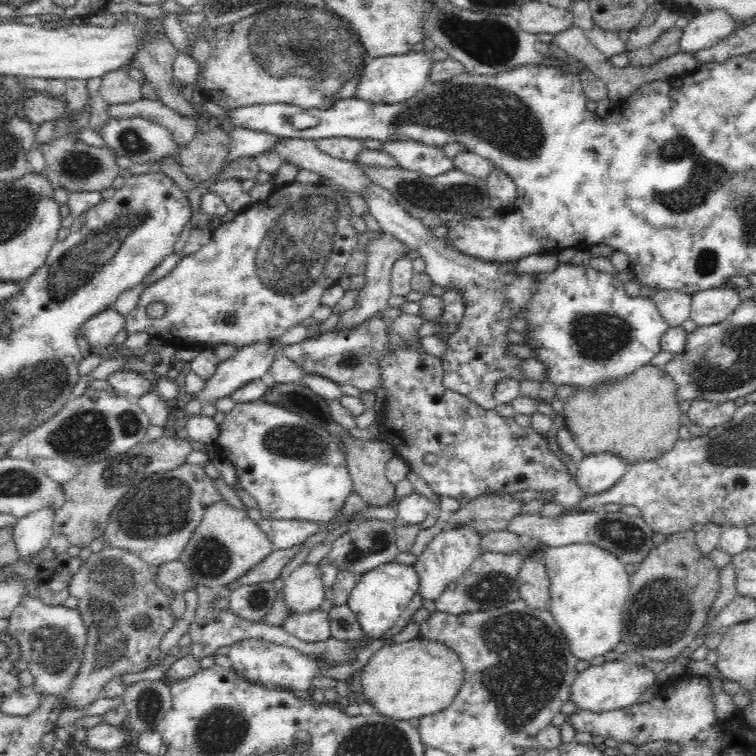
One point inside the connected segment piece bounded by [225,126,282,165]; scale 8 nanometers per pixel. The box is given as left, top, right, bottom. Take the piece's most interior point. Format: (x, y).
(245, 143)

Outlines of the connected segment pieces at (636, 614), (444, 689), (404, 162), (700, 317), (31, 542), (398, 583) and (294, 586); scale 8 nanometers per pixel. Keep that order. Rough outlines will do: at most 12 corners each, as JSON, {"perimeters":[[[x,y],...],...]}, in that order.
{"perimeters":[[[694,531],[630,575],[627,648],[676,657],[708,624],[720,569]],[[418,635],[362,668],[363,696],[399,721],[436,714],[465,679],[447,644]],[[416,140],[381,144],[398,167],[424,176],[454,169],[440,147]],[[739,288],[691,294],[689,319],[722,322],[740,306]],[[42,506],[18,518],[13,537],[21,560],[48,546],[55,512]],[[393,560],[359,575],[346,603],[364,638],[396,626],[417,592]],[[304,562],[285,579],[292,612],[324,602],[321,564]]]}

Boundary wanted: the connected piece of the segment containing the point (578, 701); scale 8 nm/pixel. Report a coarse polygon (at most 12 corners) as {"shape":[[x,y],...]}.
{"shape":[[607,659],[576,674],[578,711],[620,710],[639,702],[654,671]]}

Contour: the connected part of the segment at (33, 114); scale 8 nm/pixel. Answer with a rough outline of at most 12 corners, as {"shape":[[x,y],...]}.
{"shape":[[30,93],[24,118],[38,127],[66,110],[62,97]]}

